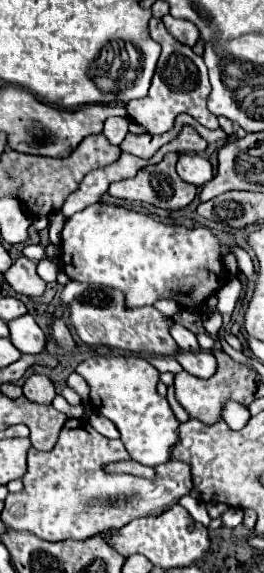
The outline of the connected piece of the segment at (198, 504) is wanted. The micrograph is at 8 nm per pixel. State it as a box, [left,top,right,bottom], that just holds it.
[180,495,210,527]

